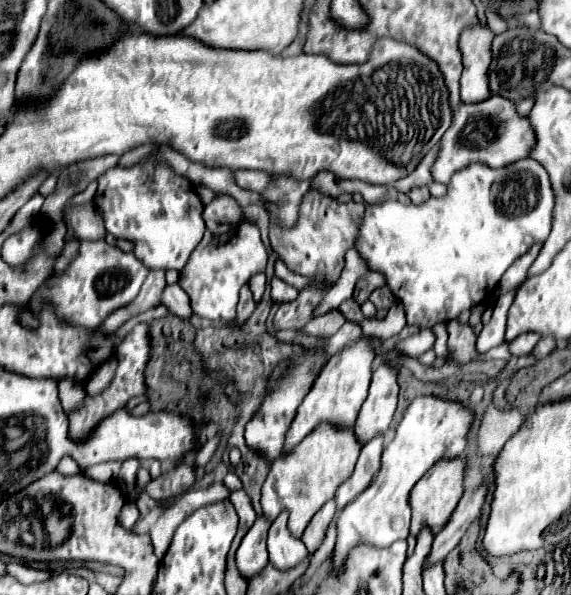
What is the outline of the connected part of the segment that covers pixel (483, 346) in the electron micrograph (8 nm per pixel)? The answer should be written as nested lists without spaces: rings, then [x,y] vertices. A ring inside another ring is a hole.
[[[507,292],[501,294],[495,308],[493,308],[493,316],[489,320],[489,324],[483,326],[483,330],[477,336],[477,352],[487,352],[495,346],[501,346],[505,342],[505,324],[507,324],[507,310],[513,302],[515,292]]]

